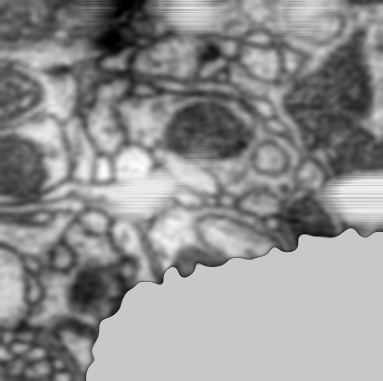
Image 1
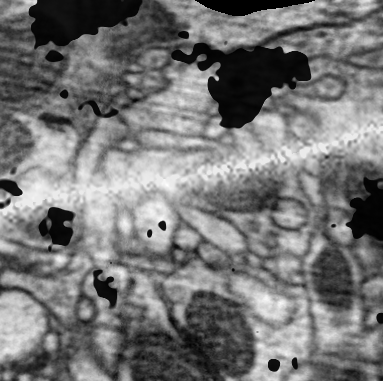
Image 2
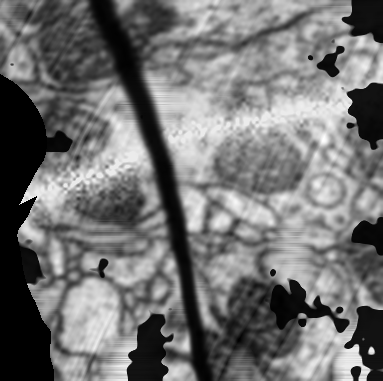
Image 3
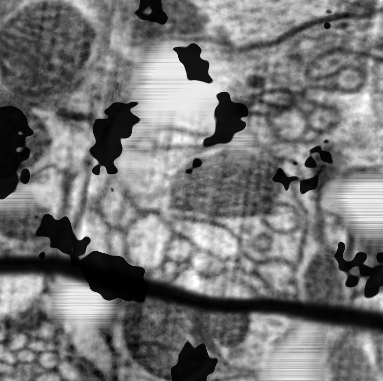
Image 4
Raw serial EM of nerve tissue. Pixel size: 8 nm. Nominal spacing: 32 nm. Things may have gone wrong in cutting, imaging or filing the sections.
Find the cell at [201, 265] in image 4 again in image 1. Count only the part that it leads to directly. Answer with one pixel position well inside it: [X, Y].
[187, 198]

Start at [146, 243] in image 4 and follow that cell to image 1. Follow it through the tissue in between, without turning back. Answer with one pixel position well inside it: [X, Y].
[133, 166]

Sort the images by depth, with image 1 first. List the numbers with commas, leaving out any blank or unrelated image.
1, 3, 2, 4

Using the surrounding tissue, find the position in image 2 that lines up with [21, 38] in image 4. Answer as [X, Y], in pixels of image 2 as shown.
[1, 48]

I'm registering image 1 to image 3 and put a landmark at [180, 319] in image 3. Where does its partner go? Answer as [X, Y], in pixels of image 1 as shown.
[84, 291]

